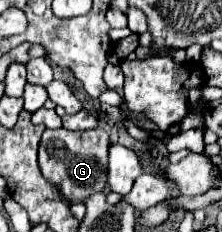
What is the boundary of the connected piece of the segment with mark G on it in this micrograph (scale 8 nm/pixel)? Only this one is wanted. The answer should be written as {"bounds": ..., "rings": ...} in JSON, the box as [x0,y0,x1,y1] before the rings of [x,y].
{"bounds":[39,128,107,202],"rings":[[[65,128],[45,130],[39,144],[41,174],[59,188],[69,202],[85,202],[95,192],[107,188],[107,132],[103,128],[71,132]]]}

